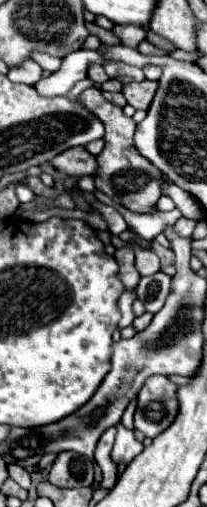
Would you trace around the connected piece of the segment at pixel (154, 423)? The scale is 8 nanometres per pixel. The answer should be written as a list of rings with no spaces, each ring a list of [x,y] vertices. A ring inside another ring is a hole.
[[[152,376],[138,392],[134,428],[148,438],[164,432],[178,416],[178,386],[168,376]]]

